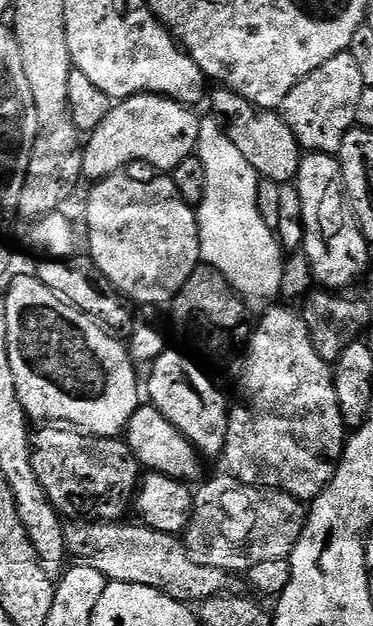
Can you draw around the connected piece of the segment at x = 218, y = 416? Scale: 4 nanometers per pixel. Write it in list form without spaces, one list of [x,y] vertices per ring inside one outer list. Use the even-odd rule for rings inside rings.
[[[179,349],[162,351],[149,364],[149,371],[151,376],[145,379],[145,395],[151,398],[148,399],[150,406],[156,407],[161,417],[174,425],[199,450],[200,455],[208,460],[218,460],[227,440],[229,402],[215,388],[214,381],[210,379],[212,376],[190,355]]]

